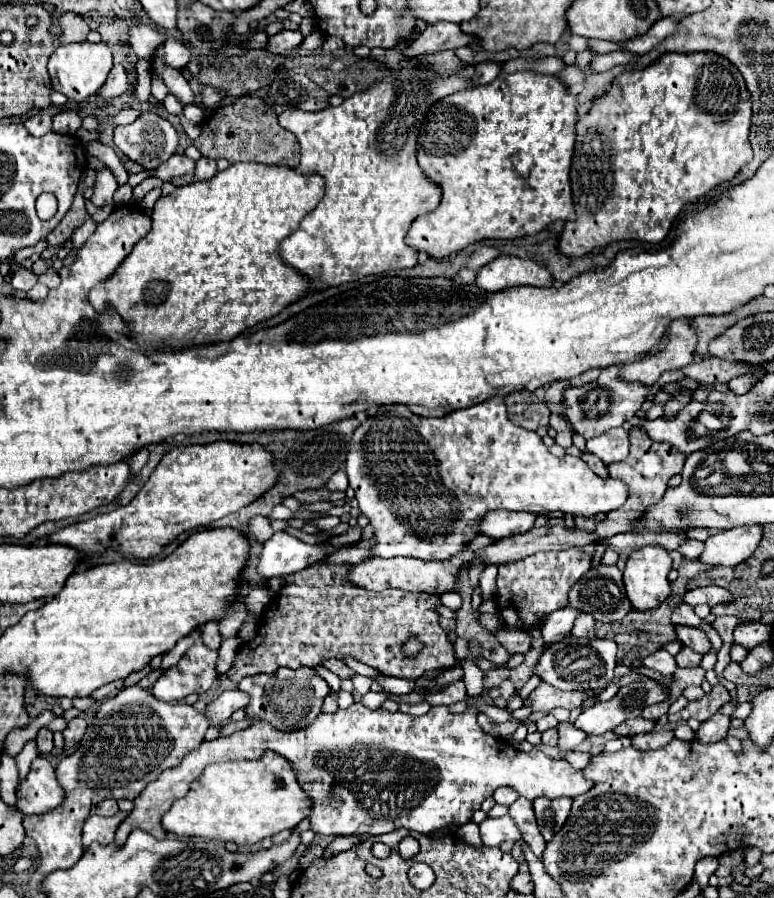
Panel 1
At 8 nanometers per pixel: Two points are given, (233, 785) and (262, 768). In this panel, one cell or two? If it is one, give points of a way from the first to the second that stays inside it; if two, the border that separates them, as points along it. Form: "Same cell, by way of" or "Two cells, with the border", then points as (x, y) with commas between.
Same cell, by way of (247, 775)

